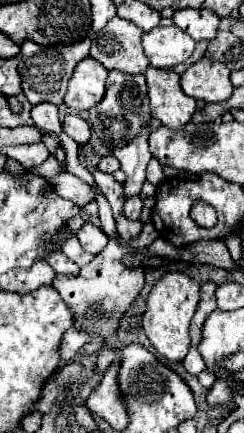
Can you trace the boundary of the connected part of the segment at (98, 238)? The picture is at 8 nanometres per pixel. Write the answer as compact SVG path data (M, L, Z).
M87 222L77 232L77 238L79 238L83 250L85 252L91 252L91 254L99 254L107 246L107 236L103 234L103 230L99 226L93 226L91 222Z

